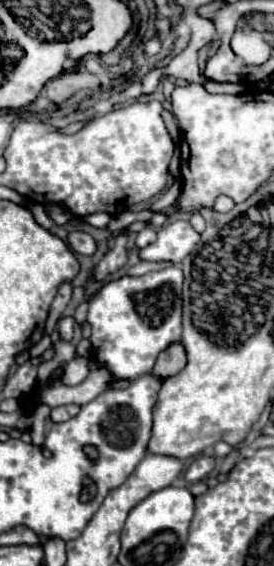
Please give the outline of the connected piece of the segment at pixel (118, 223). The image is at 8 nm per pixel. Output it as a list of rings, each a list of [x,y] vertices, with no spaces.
[[[125,210],[125,212],[121,212],[121,214],[115,214],[113,218],[111,218],[111,222],[107,224],[107,230],[111,230],[111,232],[117,232],[117,230],[125,230],[129,224],[133,224],[135,220],[149,220],[153,216],[153,212],[149,212],[149,210]]]

